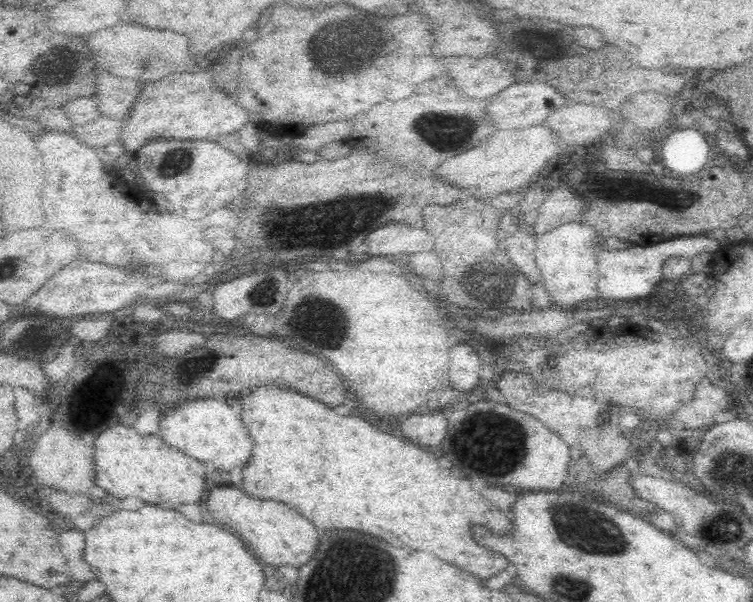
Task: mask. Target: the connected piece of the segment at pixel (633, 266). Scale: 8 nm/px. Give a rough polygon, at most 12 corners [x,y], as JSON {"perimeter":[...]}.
{"perimeter":[[703,236],[598,254],[598,294],[652,292],[668,258],[708,249]]}

